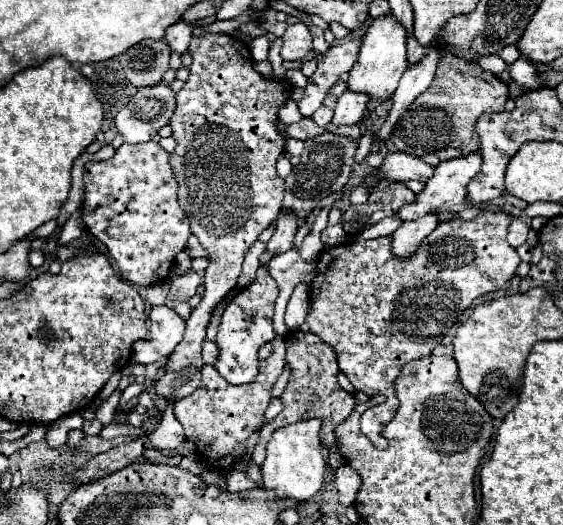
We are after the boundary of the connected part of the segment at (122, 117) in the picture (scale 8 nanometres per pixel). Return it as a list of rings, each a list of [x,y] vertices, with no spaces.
[[[169,84],[139,88],[129,104],[115,116],[115,126],[127,144],[149,142],[159,128],[171,122],[175,110],[175,92]]]

